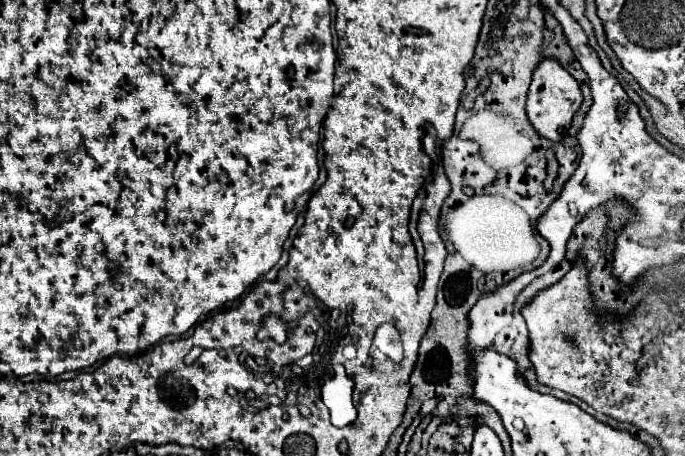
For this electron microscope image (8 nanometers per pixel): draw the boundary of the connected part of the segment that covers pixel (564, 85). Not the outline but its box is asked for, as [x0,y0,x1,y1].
[526,59,584,141]

